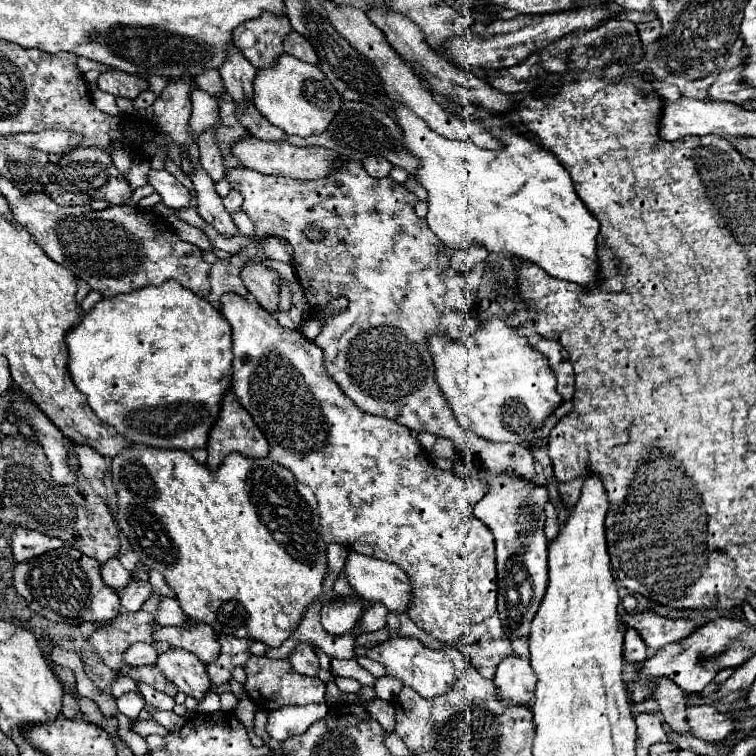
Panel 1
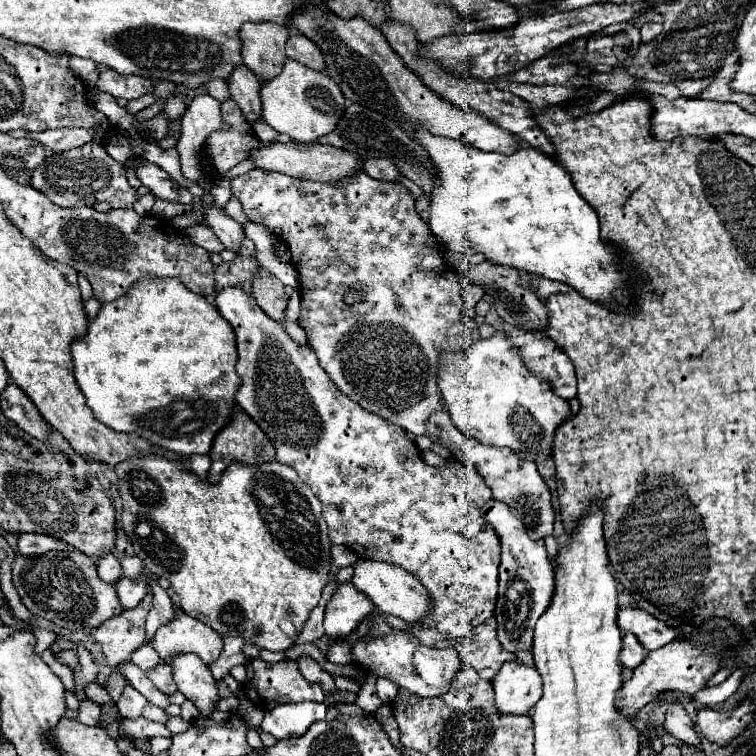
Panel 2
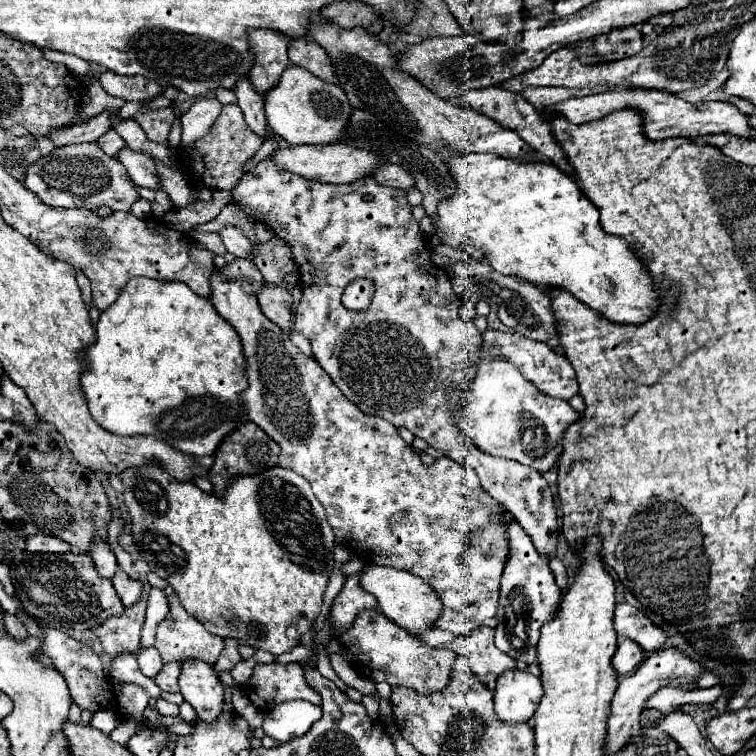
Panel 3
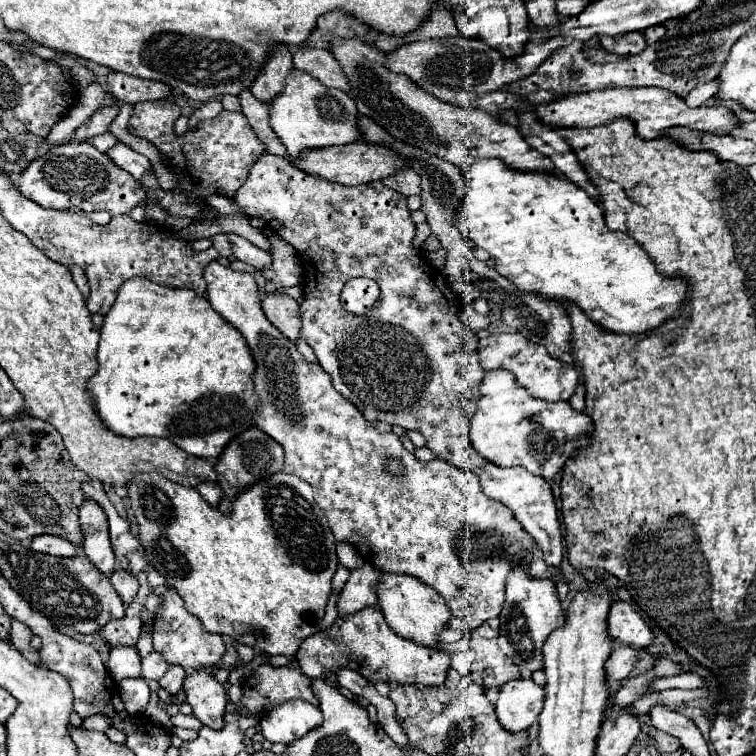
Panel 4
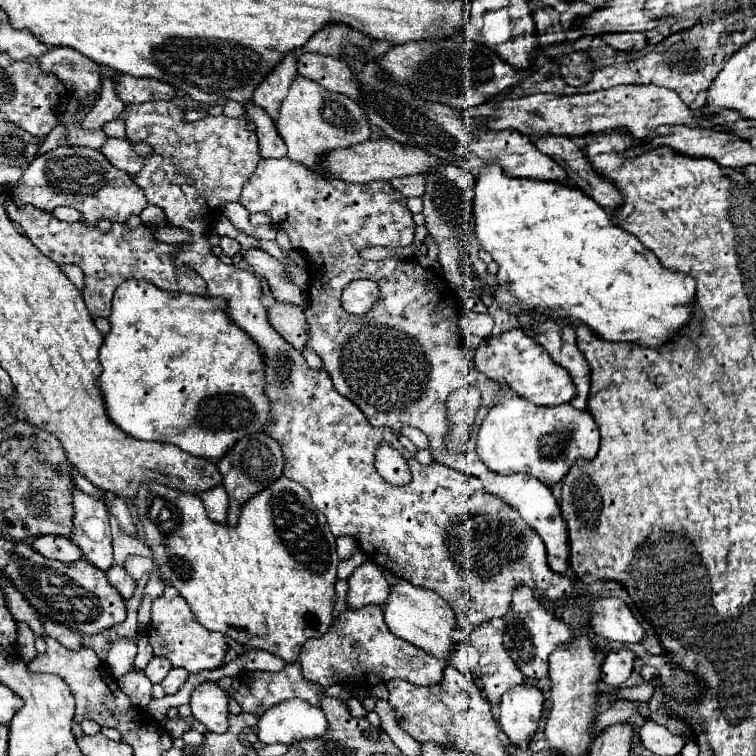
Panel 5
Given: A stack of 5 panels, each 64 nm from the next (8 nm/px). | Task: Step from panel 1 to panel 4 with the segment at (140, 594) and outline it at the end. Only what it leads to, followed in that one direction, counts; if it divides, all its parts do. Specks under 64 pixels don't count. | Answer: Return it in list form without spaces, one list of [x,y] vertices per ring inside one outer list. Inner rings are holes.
[[[118,568],[118,570],[114,570],[114,572],[110,574],[110,582],[112,582],[112,586],[116,588],[116,592],[120,594],[122,602],[130,604],[130,602],[134,600],[136,592],[138,592],[138,580],[136,580],[136,576],[132,576],[132,574],[128,574],[126,570]]]

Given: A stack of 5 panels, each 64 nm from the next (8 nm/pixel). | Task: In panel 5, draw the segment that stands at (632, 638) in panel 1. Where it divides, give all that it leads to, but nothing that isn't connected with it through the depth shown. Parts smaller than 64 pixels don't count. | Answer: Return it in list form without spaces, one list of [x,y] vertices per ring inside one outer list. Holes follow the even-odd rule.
[[[630,650],[608,652],[602,662],[600,678],[608,686],[620,686],[630,678],[632,666],[634,666],[634,652],[630,652]]]

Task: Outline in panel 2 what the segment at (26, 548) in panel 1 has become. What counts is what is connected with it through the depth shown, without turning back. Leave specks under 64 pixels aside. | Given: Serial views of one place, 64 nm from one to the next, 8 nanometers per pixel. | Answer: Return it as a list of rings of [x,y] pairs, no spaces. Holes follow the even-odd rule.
[[[22,534],[18,538],[18,552],[20,554],[46,554],[50,550],[66,550],[68,544],[58,540],[58,538],[52,538],[52,536],[46,536],[46,534]]]

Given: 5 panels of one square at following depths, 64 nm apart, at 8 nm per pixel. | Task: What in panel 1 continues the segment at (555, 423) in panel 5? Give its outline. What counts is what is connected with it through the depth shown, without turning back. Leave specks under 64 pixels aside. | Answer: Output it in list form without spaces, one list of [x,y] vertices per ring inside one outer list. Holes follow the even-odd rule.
[[[504,318],[484,322],[472,342],[458,344],[458,340],[446,336],[430,336],[428,348],[434,358],[436,382],[456,420],[484,440],[522,444],[532,450],[538,438],[534,432],[564,402],[556,392],[556,378],[550,372],[548,360],[532,350]]]

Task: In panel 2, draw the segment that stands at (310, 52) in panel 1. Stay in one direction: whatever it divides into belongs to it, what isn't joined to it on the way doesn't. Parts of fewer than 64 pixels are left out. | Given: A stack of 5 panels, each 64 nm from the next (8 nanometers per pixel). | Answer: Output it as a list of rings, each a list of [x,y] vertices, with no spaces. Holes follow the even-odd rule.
[[[290,32],[290,38],[286,42],[286,56],[290,60],[306,64],[308,68],[312,68],[316,72],[326,72],[322,52],[316,48],[316,44],[312,40],[302,36],[300,32]]]

